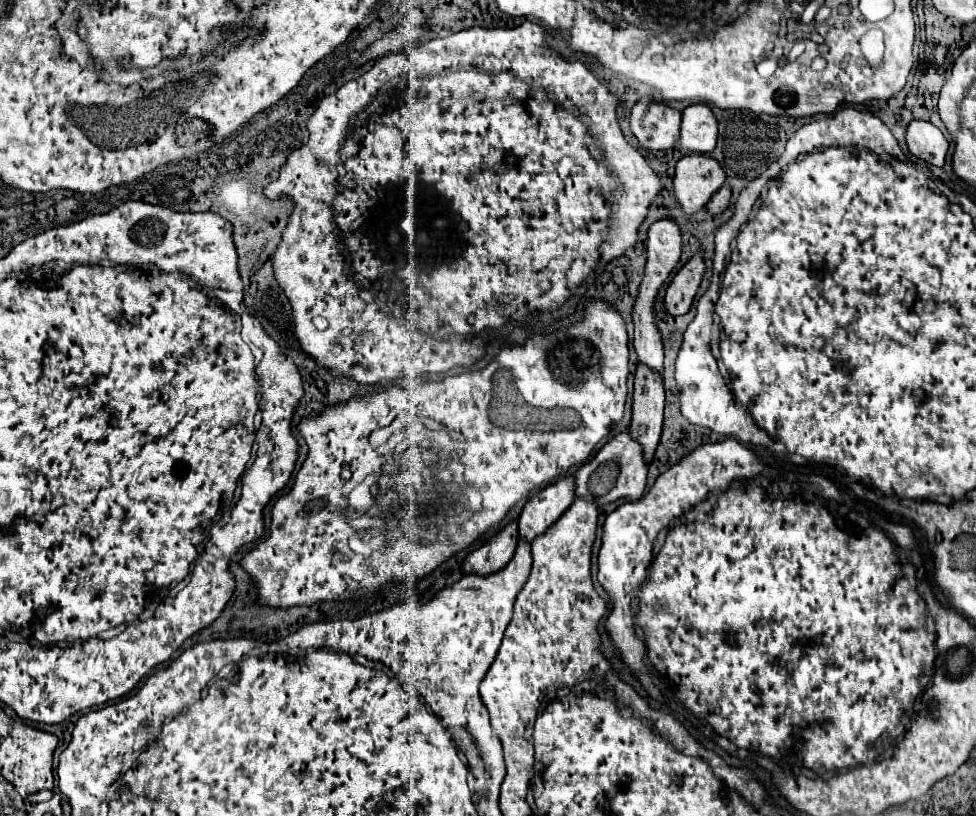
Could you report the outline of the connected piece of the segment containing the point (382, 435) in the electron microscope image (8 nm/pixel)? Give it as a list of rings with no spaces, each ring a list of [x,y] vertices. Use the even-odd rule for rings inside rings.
[[[396,419],[390,427],[376,429],[376,431],[372,433],[372,447],[382,447],[382,443],[386,443],[386,441],[390,439],[390,435],[392,435],[394,431],[398,431],[398,429],[400,429],[400,419]]]

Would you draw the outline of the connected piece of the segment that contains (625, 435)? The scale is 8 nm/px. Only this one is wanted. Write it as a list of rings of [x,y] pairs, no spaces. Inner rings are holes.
[[[622,431],[618,433],[616,437],[612,437],[588,463],[584,463],[578,471],[576,471],[576,495],[578,497],[588,497],[588,499],[596,499],[600,505],[604,503],[610,503],[610,501],[616,501],[620,497],[626,497],[626,499],[640,499],[642,493],[644,493],[644,487],[646,487],[646,475],[648,475],[648,461],[644,459],[644,453],[640,449],[640,445],[630,437],[628,431]],[[608,459],[614,459],[616,463],[620,463],[620,475],[616,479],[616,485],[606,493],[606,495],[600,495],[600,497],[594,497],[592,491],[590,491],[590,477],[594,475],[594,471]]]

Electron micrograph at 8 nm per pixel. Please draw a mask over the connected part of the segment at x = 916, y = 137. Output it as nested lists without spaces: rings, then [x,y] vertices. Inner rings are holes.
[[[910,121],[906,129],[906,145],[914,157],[936,167],[944,165],[948,141],[930,121]]]

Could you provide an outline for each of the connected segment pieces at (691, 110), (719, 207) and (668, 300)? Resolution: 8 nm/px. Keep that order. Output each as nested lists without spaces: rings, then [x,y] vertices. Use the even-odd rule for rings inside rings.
[[[706,103],[688,105],[682,111],[680,145],[692,153],[710,153],[718,139],[718,119]]]
[[[724,185],[720,191],[716,191],[716,195],[708,201],[708,207],[706,211],[710,215],[720,215],[728,209],[728,203],[730,203],[730,195],[732,195],[732,189],[728,185]]]
[[[700,249],[672,279],[672,283],[666,289],[664,305],[670,315],[684,315],[688,313],[692,299],[700,287],[702,275],[706,271],[704,263],[704,249]]]

